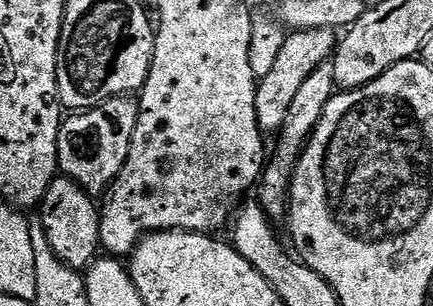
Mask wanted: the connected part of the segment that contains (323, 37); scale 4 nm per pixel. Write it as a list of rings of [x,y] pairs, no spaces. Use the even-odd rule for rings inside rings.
[[[295,29],[287,32],[284,48],[276,59],[272,71],[258,81],[256,91],[256,119],[263,134],[274,135],[279,132],[284,123],[284,115],[288,115],[288,106],[296,96],[304,79],[316,71],[316,67],[327,64],[333,58],[336,48],[336,33],[332,29]]]

